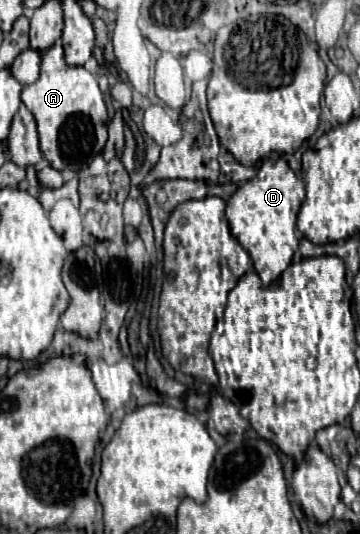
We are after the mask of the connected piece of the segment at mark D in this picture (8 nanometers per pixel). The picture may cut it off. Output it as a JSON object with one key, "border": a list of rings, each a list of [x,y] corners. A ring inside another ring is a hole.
{"border":[[[276,156],[266,158],[258,174],[252,180],[238,186],[238,190],[226,204],[226,218],[230,230],[242,244],[242,248],[250,254],[254,270],[264,280],[264,284],[274,282],[290,266],[292,256],[298,250],[296,216],[304,202],[304,196],[304,180],[294,174],[294,170],[282,156]]]}

